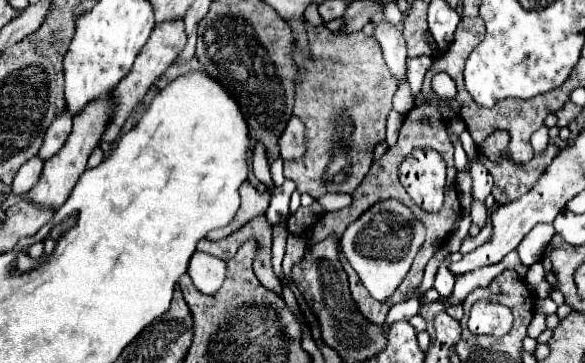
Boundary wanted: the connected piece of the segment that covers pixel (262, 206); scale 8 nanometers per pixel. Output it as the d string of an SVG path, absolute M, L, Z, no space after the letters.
M243 184L239 194L241 194L241 208L239 208L239 212L235 214L235 218L225 228L219 228L219 230L213 230L211 234L207 234L209 240L223 240L225 236L233 234L237 228L241 228L251 218L255 218L255 214L263 214L267 210L267 206L269 206L269 200L271 200L269 192L259 192L251 184Z

